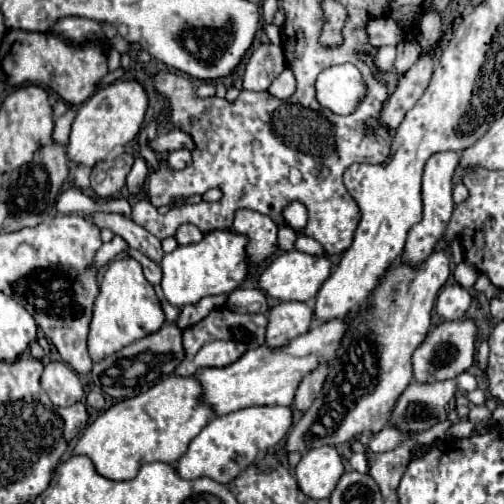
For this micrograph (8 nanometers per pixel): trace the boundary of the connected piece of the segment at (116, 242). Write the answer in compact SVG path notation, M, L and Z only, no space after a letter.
M115 235L109 243L103 243L103 247L97 251L97 255L95 255L95 265L97 265L97 267L107 265L111 259L115 259L126 247L127 243L121 237Z

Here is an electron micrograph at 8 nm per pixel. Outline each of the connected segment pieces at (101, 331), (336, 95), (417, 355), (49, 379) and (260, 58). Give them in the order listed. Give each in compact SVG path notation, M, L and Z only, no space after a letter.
M133 257L115 259L109 263L103 281L101 281L101 293L95 301L93 309L93 321L89 331L89 355L93 361L101 361L119 349L157 333L165 323L165 313L161 309L161 299L157 297L153 285L143 275L141 263Z
M347 63L347 79L337 79L337 67L327 67L315 81L317 101L337 115L353 113L357 103L365 97L365 85L355 65Z
M471 319L463 321L443 321L427 333L423 343L413 353L413 373L417 383L437 383L449 381L467 371L473 365L475 355L475 335L477 327Z
M51 361L49 365L45 365L45 371L41 375L41 387L59 407L73 405L83 397L83 385L77 373L63 361Z
M261 45L247 61L243 75L243 89L247 91L267 91L273 79L285 69L285 59L281 47Z

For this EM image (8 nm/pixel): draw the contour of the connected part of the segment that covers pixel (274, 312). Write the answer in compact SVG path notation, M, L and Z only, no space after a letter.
M279 301L269 309L267 345L283 347L287 341L309 331L313 323L313 309L301 301Z

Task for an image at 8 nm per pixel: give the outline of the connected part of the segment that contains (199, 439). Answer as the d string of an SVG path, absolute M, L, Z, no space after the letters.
M247 407L235 413L213 417L203 431L191 441L187 453L179 459L177 473L183 479L199 479L209 477L217 483L233 481L243 469L255 463L257 455L275 447L289 427L293 425L293 409L291 407Z

